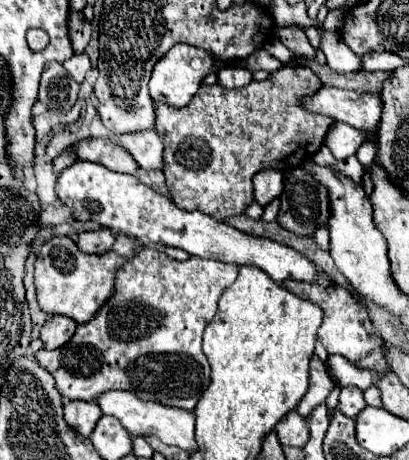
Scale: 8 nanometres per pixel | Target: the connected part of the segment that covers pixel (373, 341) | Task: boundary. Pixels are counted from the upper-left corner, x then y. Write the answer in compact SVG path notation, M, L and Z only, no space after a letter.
M299 283L299 285L301 285L301 289L295 289L295 293L303 299L317 303L325 313L323 325L319 329L319 341L323 343L323 347L327 349L329 355L343 355L351 363L361 361L363 367L371 367L377 371L387 369L387 361L383 357L383 339L373 329L363 305L357 299L353 299L347 289L343 289L343 287L321 289L319 285L313 285L313 283Z

